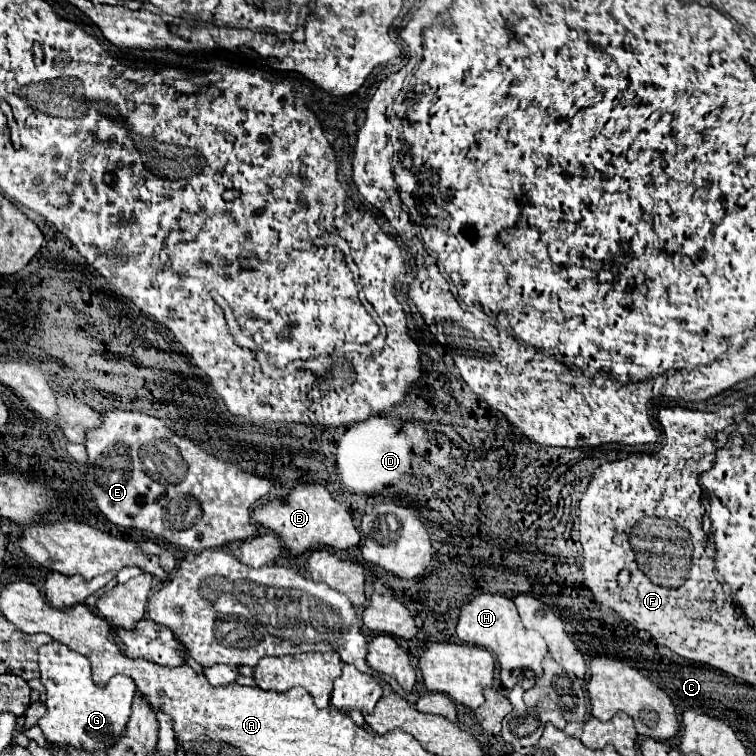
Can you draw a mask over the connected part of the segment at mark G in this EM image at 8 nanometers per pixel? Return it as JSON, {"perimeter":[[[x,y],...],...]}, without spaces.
{"perimeter":[[[57,641],[39,649],[39,671],[41,683],[47,689],[47,713],[39,719],[39,727],[49,743],[85,751],[103,751],[123,735],[135,697],[135,681],[131,677],[115,675],[107,687],[97,687],[91,679],[89,659]]]}

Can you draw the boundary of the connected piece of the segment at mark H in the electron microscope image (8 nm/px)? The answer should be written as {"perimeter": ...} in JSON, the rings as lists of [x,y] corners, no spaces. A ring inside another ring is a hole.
{"perimeter":[[[479,595],[467,603],[459,615],[457,637],[465,643],[473,643],[491,651],[501,665],[501,683],[505,689],[513,689],[519,683],[523,689],[535,687],[535,681],[543,677],[543,659],[547,657],[547,643],[535,631],[523,627],[515,603],[505,595]]]}

